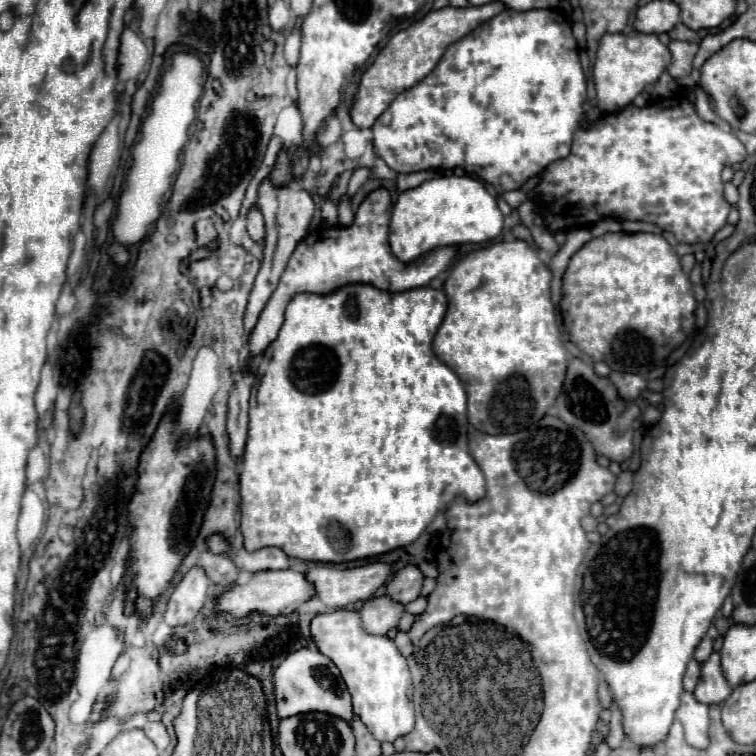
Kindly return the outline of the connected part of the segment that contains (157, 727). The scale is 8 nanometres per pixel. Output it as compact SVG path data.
M147 722L147 724L143 726L143 732L155 742L155 746L157 746L159 750L165 750L165 748L167 748L167 744L169 744L169 734L167 734L167 730L165 730L165 726L163 726L161 722Z

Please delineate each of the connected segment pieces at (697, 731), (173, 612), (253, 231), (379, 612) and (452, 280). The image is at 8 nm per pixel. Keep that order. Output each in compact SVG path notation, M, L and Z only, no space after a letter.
M683 692L681 706L675 718L685 728L685 740L697 750L707 750L709 746L709 706L699 704L691 692Z
M191 568L169 598L165 622L169 626L189 624L203 608L205 598L207 598L207 590L209 590L207 574L201 568Z
M253 206L247 214L247 232L255 242L263 240L263 236L265 236L265 222L263 222L261 210L257 206Z
M375 596L363 602L359 610L363 626L367 628L367 632L375 634L387 634L391 628L395 628L403 612L403 604L391 600L389 596Z
M515 240L515 242L497 242L485 248L479 248L471 254L467 254L465 258L461 258L453 268L449 278L445 280L445 294L449 298L449 306L447 306L447 314L433 338L433 350L439 356L439 360L443 360L463 382L465 392L467 392L467 420L469 424L473 424L477 430L485 432L485 434L513 434L513 432L521 432L523 428L529 428L531 424L539 422L547 410L555 404L561 388L563 388L563 380L565 380L565 372L567 372L567 350L561 342L561 332L557 326L557 316L555 316L555 308L551 304L551 296L549 296L549 288L551 288L551 270L543 264L541 254L533 248L527 246L527 242L523 240Z

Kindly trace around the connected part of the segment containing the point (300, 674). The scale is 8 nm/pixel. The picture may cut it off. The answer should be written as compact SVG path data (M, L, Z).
M301 648L285 658L273 674L275 684L275 700L277 700L277 714L279 718L297 716L305 712L327 712L331 716L343 718L347 724L353 722L355 714L351 708L349 690L339 674L339 668L321 652Z

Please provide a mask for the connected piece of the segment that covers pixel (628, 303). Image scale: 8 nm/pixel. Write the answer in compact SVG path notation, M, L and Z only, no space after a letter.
M609 232L589 240L571 256L563 274L561 292L561 308L565 308L565 326L571 342L575 342L575 346L595 362L605 362L611 370L619 372L645 376L649 370L657 368L679 344L683 344L677 340L683 340L683 334L687 338L695 324L693 312L697 302L691 292L691 282L685 276L673 246L659 234Z

